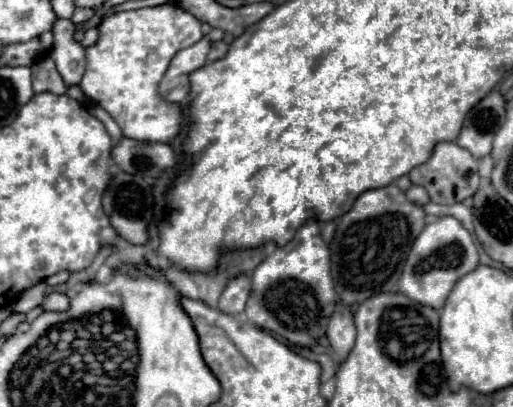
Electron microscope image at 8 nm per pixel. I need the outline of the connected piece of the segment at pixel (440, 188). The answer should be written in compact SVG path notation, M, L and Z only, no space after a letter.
M438 142L432 150L432 156L428 162L416 166L410 174L412 184L424 186L430 194L430 200L436 204L456 204L466 198L470 198L476 192L476 186L480 186L478 176L478 160L468 154L468 150L456 146L454 142Z

